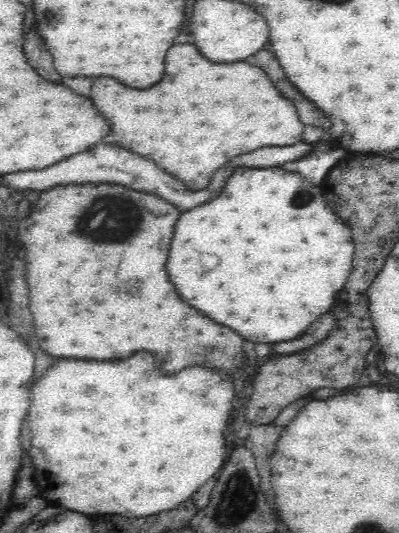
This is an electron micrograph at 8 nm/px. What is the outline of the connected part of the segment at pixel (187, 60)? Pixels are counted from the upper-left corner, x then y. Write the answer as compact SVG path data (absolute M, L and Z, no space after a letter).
M192 44L172 46L166 54L166 70L158 84L148 90L124 88L114 78L96 78L90 92L92 104L100 116L108 120L112 136L124 148L148 156L156 166L182 180L190 190L200 190L210 176L224 166L232 156L240 156L264 146L292 146L300 140L302 124L290 102L286 102L260 68L250 68L244 62L230 66L214 66L206 62Z

